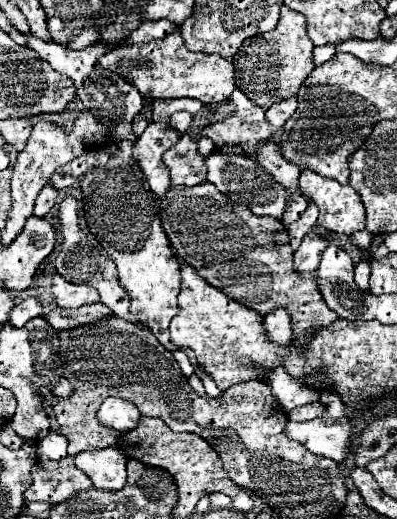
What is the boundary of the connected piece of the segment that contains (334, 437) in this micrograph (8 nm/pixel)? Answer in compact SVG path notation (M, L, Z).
M323 391L320 401L328 405L328 411L312 421L304 421L304 423L296 423L296 421L286 421L286 435L298 443L302 443L310 453L314 455L322 455L322 457L330 457L338 463L344 461L346 453L352 449L352 425L345 412L344 404L336 392Z

